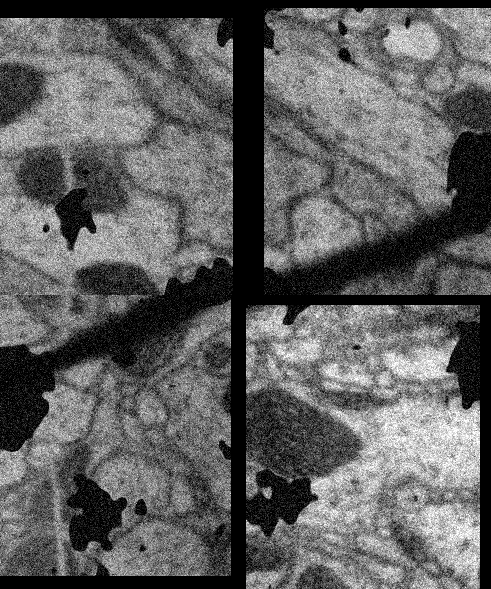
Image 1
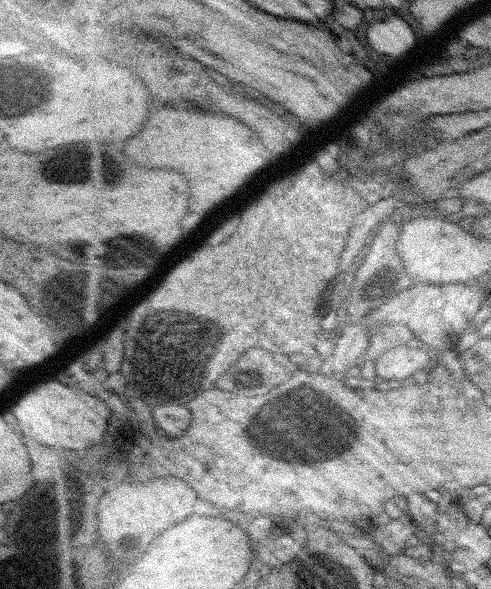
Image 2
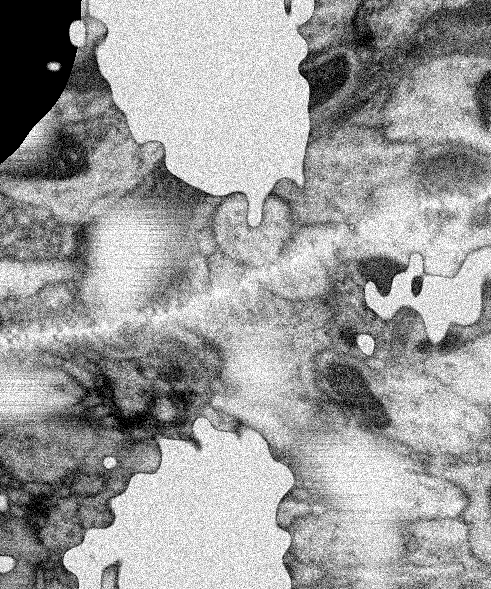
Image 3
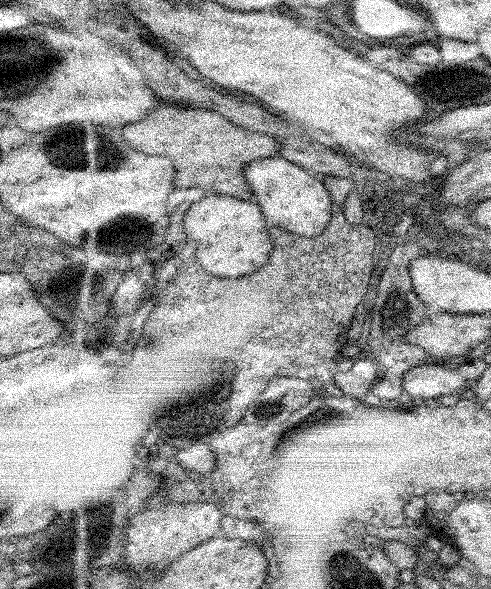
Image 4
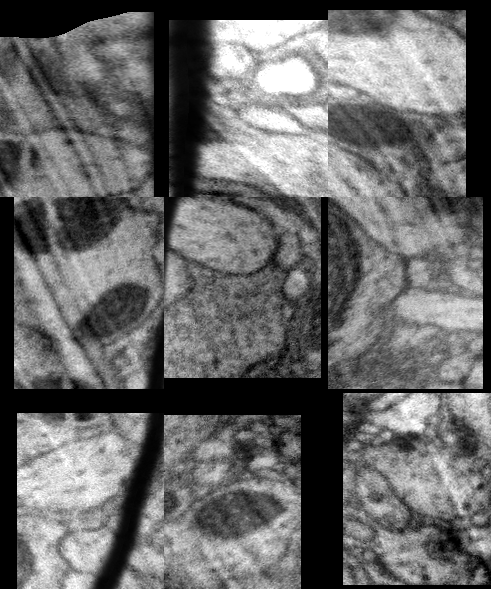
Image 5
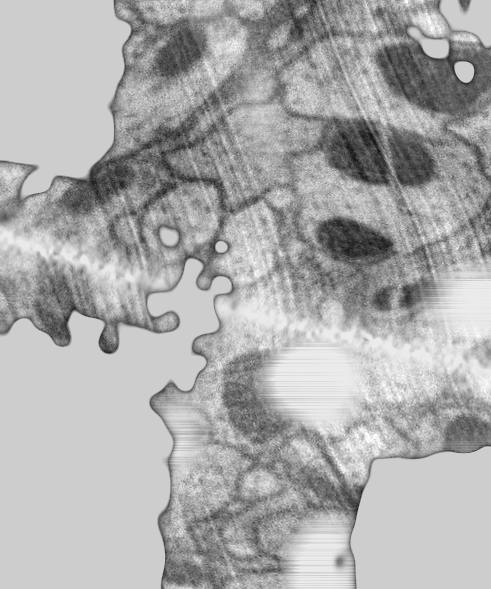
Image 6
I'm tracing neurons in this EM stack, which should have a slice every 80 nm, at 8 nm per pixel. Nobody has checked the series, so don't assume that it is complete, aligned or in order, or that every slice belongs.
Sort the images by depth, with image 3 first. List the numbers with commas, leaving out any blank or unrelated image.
3, 5, 6, 1, 4, 2

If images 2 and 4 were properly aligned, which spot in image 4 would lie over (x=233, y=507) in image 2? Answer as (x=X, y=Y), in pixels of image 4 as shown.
(x=260, y=522)

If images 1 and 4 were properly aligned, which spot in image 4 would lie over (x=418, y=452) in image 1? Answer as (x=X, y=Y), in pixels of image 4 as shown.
(x=439, y=455)

